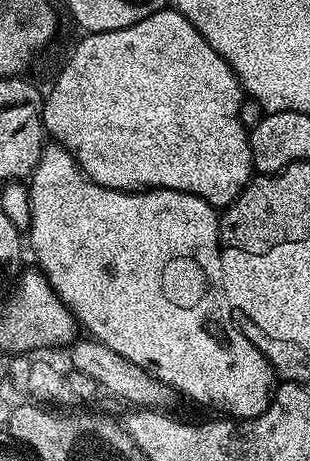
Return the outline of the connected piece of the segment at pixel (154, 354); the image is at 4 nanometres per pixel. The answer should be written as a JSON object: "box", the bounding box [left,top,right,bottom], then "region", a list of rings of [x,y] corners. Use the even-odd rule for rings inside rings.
{"box":[29,144,273,420],"region":[[[58,144],[44,145],[41,160],[35,165],[35,171],[29,179],[30,207],[31,207],[31,250],[35,253],[38,269],[49,280],[55,289],[55,295],[66,304],[75,315],[78,325],[88,330],[90,337],[96,342],[105,344],[117,352],[125,360],[137,364],[145,372],[149,372],[157,380],[161,380],[172,390],[192,398],[199,406],[208,406],[211,410],[220,410],[220,415],[230,416],[235,420],[256,418],[265,412],[271,403],[273,393],[273,367],[266,356],[241,333],[229,313],[227,294],[222,288],[223,269],[219,259],[219,214],[216,207],[211,206],[196,194],[181,192],[180,190],[140,190],[128,192],[126,190],[110,190],[93,181],[86,172],[75,162],[75,157],[65,147]]]}

